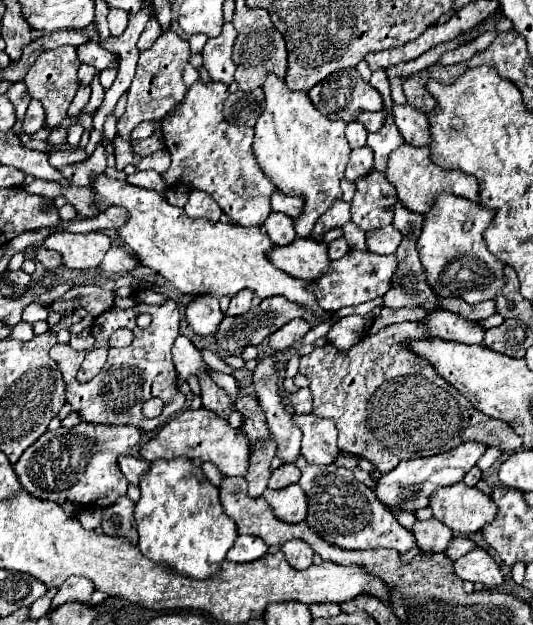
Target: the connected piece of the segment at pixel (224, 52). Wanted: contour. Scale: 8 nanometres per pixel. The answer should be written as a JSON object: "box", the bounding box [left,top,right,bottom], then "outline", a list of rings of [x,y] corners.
{"box":[203,24,237,84],"outline":[[[225,24],[223,32],[217,38],[209,38],[205,48],[203,48],[203,66],[207,68],[211,80],[215,82],[223,82],[223,84],[231,84],[233,82],[233,74],[235,74],[235,64],[231,60],[231,50],[233,50],[233,42],[237,38],[237,32],[233,28],[233,24]]]}

